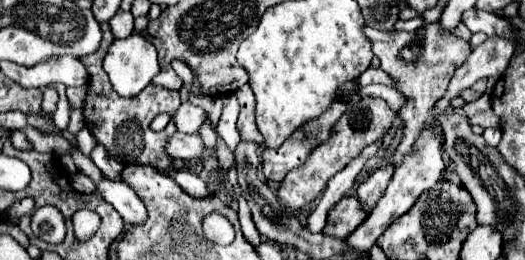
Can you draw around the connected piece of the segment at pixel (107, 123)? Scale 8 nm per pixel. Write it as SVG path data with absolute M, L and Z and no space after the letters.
M99 23L99 25L101 25L103 39L101 39L101 45L99 45L97 53L91 53L91 57L81 59L83 65L87 67L87 73L89 73L89 97L87 97L85 109L83 109L85 125L93 133L93 137L99 143L105 145L107 153L113 159L117 159L119 163L123 163L123 165L153 165L155 169L167 169L169 163L171 163L171 157L165 153L165 143L177 131L175 123L171 121L159 133L153 131L149 127L149 123L159 113L173 115L179 109L179 105L181 105L179 91L171 91L171 89L165 89L165 87L159 87L159 85L149 85L149 89L141 91L137 97L131 97L131 99L125 99L125 97L117 95L111 89L109 77L101 67L103 57L107 55L109 45L113 43L113 33L109 29L109 23Z

